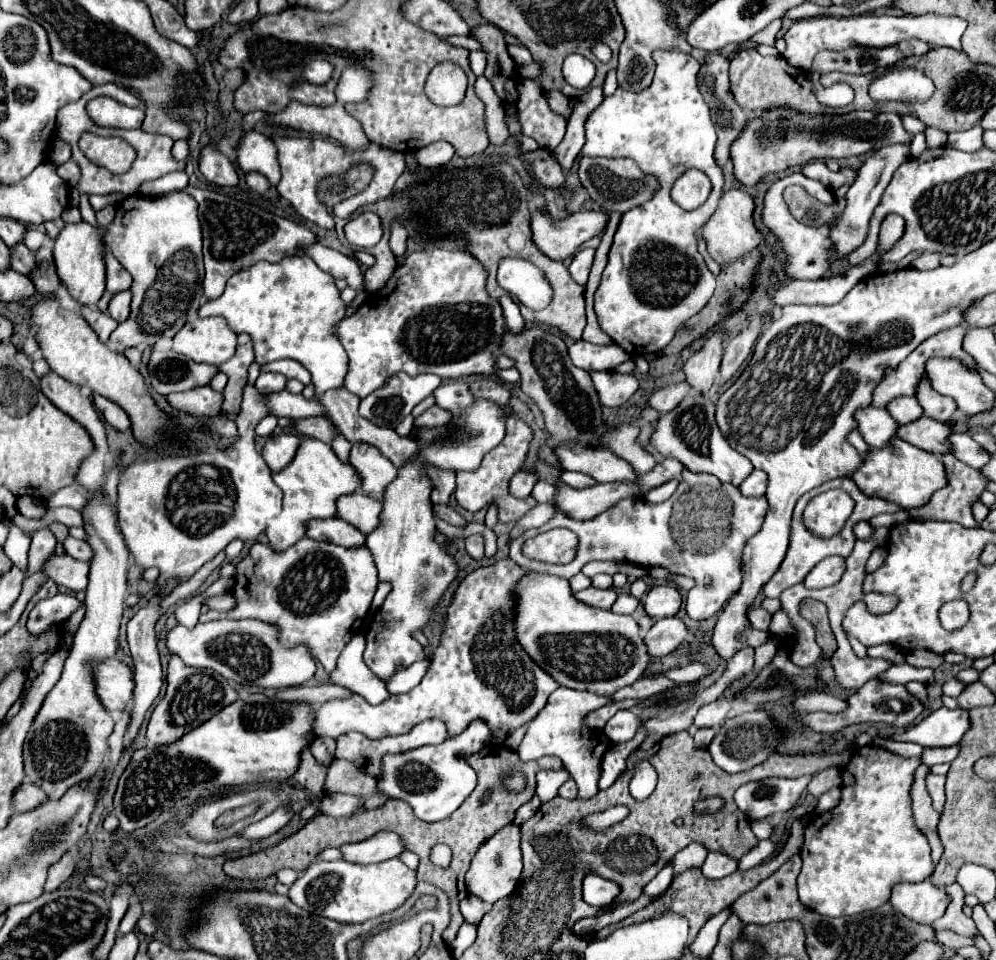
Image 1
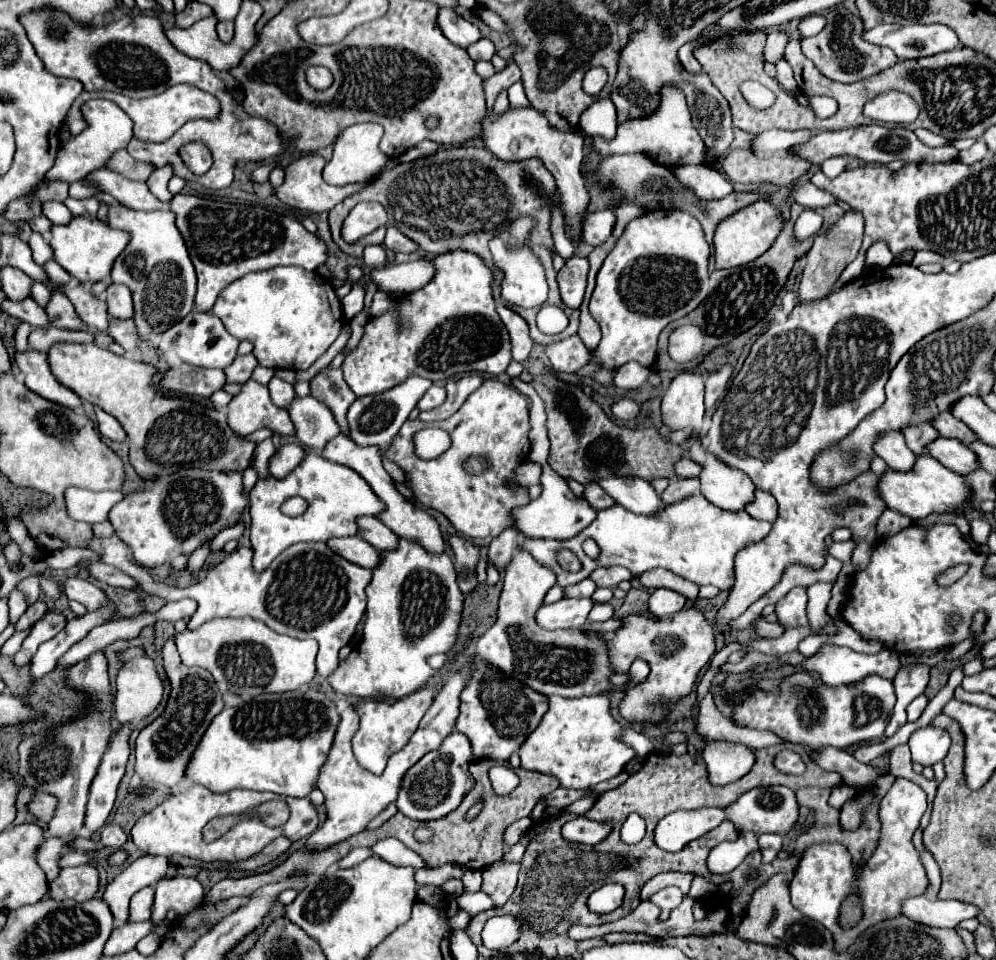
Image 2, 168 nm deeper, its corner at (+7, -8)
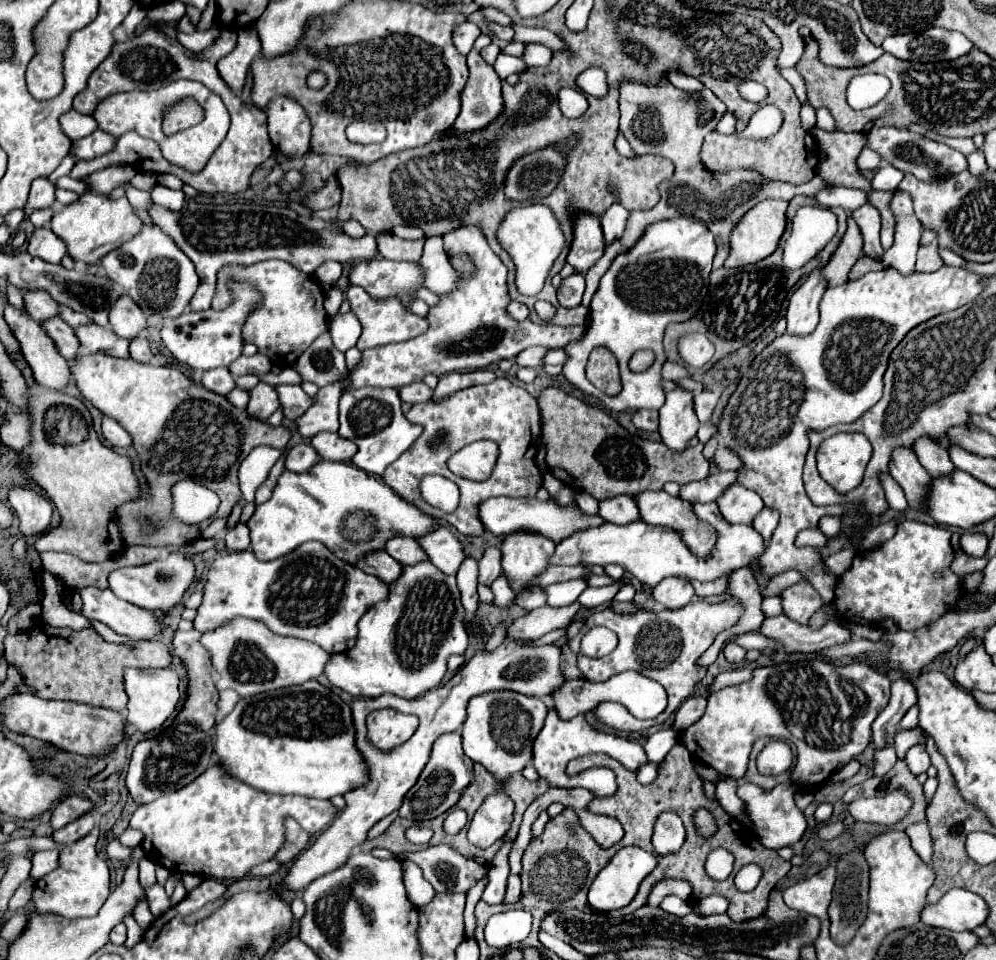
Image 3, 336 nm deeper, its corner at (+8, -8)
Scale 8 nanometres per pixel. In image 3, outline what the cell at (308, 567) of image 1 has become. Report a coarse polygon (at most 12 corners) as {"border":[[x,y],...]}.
{"border":[[319,542],[219,556],[193,620],[261,620],[333,654],[387,584]]}

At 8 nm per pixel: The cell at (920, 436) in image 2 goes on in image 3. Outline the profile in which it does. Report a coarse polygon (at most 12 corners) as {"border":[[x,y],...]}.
{"border":[[935,438],[913,444],[921,466],[935,478],[955,468]]}

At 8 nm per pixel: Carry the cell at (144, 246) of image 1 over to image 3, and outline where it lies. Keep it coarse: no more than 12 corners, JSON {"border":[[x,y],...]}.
{"border":[[157,224],[101,260],[143,308],[177,318],[199,278]]}

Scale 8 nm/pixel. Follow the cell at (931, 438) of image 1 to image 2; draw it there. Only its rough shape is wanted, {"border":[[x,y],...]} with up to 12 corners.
{"border":[[934,440],[928,454],[964,476],[978,470],[978,456],[958,440]]}

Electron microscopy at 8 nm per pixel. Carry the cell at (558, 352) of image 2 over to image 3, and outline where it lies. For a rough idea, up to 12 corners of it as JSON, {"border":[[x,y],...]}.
{"border":[[479,228],[443,236],[473,276],[429,308],[419,338],[369,348],[353,388],[479,370],[585,326],[515,322],[507,268]]}

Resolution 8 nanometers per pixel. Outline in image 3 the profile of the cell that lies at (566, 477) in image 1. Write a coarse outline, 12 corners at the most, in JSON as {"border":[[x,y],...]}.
{"border":[[629,496],[599,502],[599,516],[613,524],[639,520]]}

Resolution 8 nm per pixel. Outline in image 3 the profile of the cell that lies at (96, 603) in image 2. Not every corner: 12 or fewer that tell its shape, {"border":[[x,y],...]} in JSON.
{"border":[[85,586],[81,614],[135,642],[157,640],[153,612]]}

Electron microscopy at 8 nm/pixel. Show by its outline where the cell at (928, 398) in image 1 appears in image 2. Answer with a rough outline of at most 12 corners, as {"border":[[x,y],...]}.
{"border":[[950,412],[940,414],[932,426],[944,438],[974,442],[978,436],[954,418]]}

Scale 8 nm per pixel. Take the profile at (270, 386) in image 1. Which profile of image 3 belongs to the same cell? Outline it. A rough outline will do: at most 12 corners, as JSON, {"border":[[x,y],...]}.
{"border":[[279,384],[283,414],[289,420],[301,416],[313,404],[295,384]]}

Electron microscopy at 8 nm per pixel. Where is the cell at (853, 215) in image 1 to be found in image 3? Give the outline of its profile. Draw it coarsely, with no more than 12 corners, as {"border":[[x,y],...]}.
{"border":[[823,266],[789,298],[787,330],[807,334],[819,322],[827,290]]}

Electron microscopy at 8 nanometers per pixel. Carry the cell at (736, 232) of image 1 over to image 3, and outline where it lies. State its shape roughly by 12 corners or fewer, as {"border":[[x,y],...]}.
{"border":[[763,200],[731,230],[725,268],[769,256],[785,230],[783,200]]}

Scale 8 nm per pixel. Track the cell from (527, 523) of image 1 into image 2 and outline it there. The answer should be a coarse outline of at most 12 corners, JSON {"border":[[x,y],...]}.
{"border":[[506,528],[488,546],[488,564],[506,568],[520,532]]}

